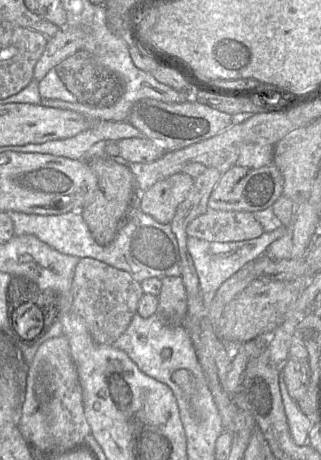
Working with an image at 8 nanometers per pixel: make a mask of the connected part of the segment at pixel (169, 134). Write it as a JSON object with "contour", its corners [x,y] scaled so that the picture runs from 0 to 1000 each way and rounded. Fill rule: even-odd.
{"contour":[[[442,215],[411,233],[399,265],[436,283],[452,298],[502,313],[517,328],[545,328],[704,283],[726,270],[726,254],[607,217],[514,224],[480,215]]]}

